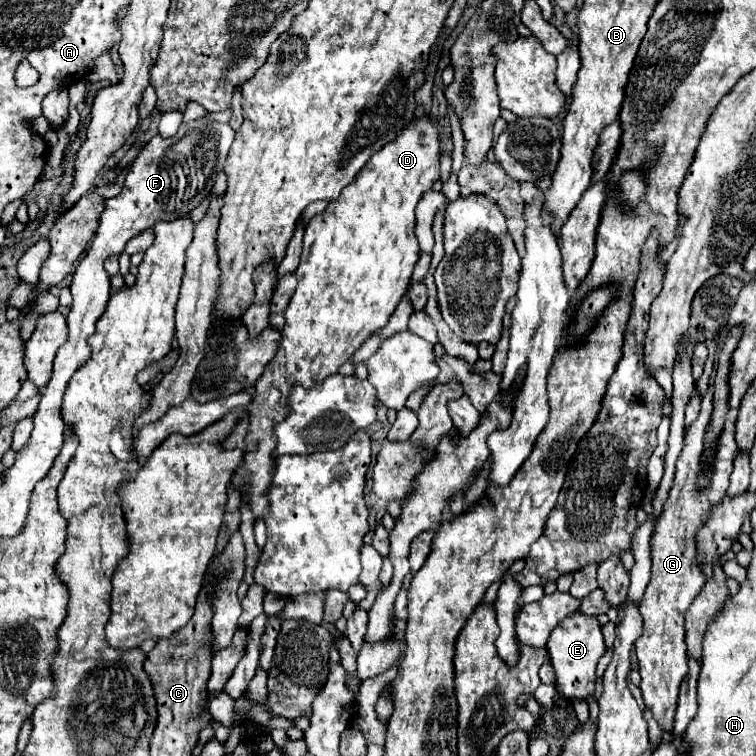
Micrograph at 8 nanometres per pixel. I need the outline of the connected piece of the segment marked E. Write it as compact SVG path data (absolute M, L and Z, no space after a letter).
M572 613L568 615L552 633L548 639L548 655L550 663L556 673L556 691L564 699L586 699L594 691L594 679L596 679L596 665L598 659L604 655L604 635L602 627L596 617L588 617L586 613Z

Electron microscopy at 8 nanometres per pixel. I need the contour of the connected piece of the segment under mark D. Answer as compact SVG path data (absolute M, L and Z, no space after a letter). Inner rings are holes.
M420 115L414 117L398 135L396 141L390 141L388 145L384 145L384 149L380 149L380 153L372 155L372 161L368 161L368 165L364 165L364 169L360 169L360 173L356 173L356 181L352 181L352 185L348 185L348 189L344 189L344 193L340 193L340 197L332 203L328 203L328 207L314 215L306 229L304 229L304 247L302 247L302 261L300 261L300 269L296 275L298 279L298 287L296 293L292 295L286 311L284 311L284 327L282 327L282 339L280 339L280 347L274 355L274 359L268 363L268 367L264 369L264 373L260 375L260 379L256 381L254 389L256 395L252 397L252 403L248 407L248 441L258 441L256 449L246 453L242 463L236 469L236 475L240 477L232 477L232 485L244 489L246 483L250 485L250 507L254 517L264 517L264 513L268 511L268 501L266 501L266 489L270 487L272 475L270 469L274 467L274 459L272 459L272 447L274 447L274 437L272 437L272 425L276 421L282 421L288 413L286 409L286 395L288 389L294 383L300 383L304 387L312 387L316 383L320 383L324 377L332 375L338 371L338 367L346 361L350 361L352 353L380 327L384 327L390 319L390 315L394 313L398 301L402 299L414 265L418 261L420 255L420 247L418 247L418 239L414 233L416 227L416 215L414 209L418 205L418 201L422 199L422 195L426 191L432 189L432 185L438 181L440 173L440 155L442 155L442 141L440 141L440 131L436 127L436 123L432 123L432 119L428 115ZM278 391L280 397L278 401L270 401L270 393Z

